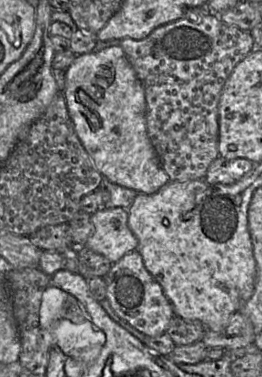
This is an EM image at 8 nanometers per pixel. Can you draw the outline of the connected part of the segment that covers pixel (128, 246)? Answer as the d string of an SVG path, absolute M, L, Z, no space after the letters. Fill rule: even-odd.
M126 208L98 209L91 214L93 231L84 246L101 254L112 264L137 250L138 239L128 226L128 217Z

